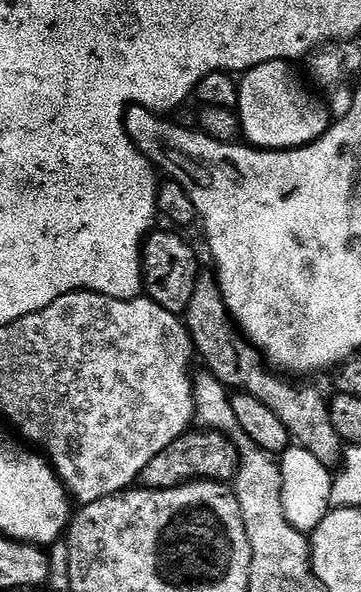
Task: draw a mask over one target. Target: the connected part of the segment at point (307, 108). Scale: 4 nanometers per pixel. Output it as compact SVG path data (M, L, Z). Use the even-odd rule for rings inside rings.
M274 60L248 68L238 81L239 126L246 143L256 148L304 148L320 140L333 123L327 108L295 77L295 72L286 60Z

